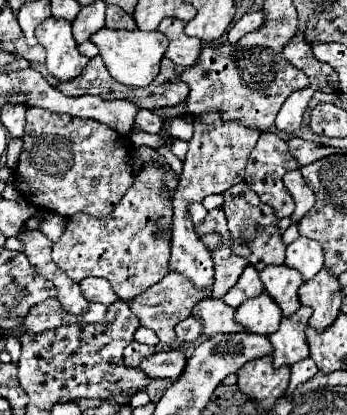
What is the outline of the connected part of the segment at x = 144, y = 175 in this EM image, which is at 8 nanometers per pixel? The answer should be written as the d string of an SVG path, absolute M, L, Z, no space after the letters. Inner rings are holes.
M145 165L111 215L105 219L84 213L69 217L65 233L53 245L53 261L77 283L85 277L103 277L121 299L133 299L169 273L171 219L173 207L167 189L163 189L163 173Z

